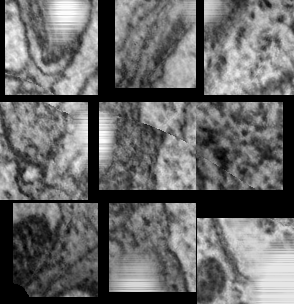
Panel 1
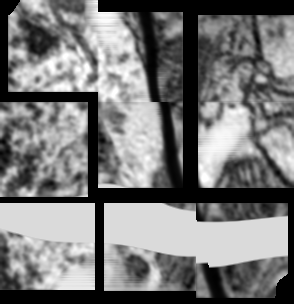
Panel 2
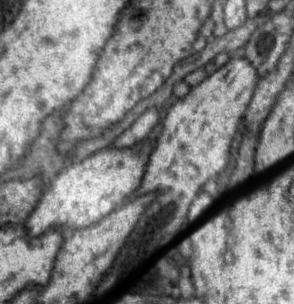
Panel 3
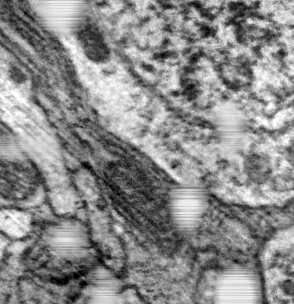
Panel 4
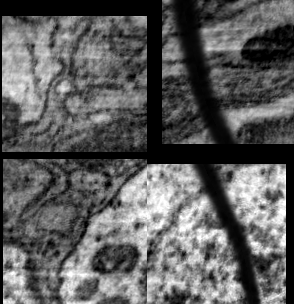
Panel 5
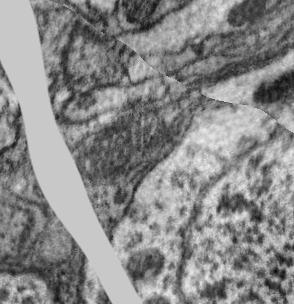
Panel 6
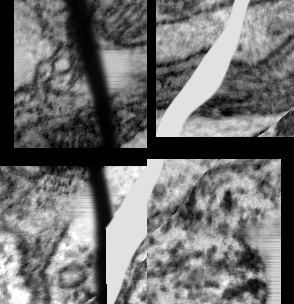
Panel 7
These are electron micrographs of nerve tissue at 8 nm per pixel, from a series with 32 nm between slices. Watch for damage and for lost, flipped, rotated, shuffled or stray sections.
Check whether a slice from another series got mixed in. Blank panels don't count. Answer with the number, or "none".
3

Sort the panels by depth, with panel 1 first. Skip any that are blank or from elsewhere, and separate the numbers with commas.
1, 5, 6, 4, 7, 2

